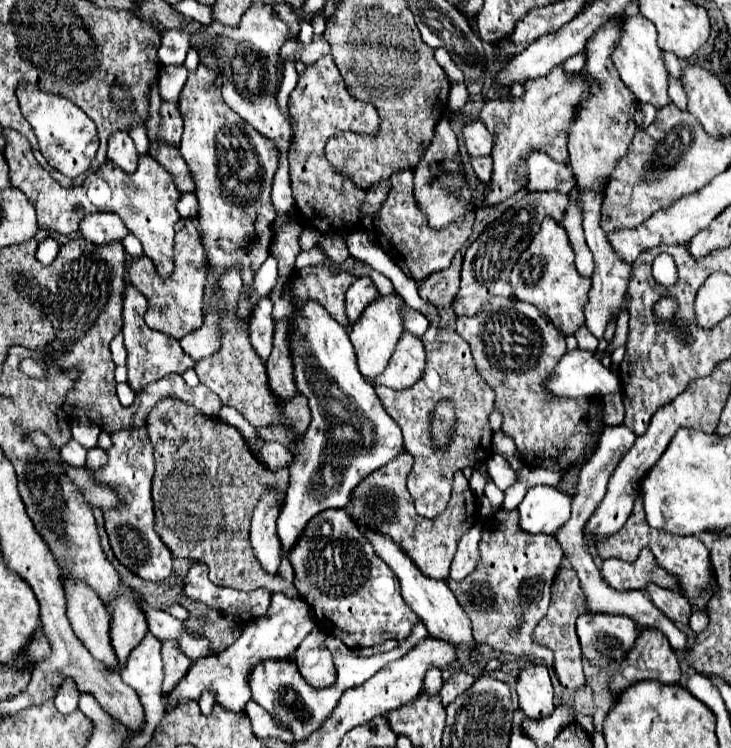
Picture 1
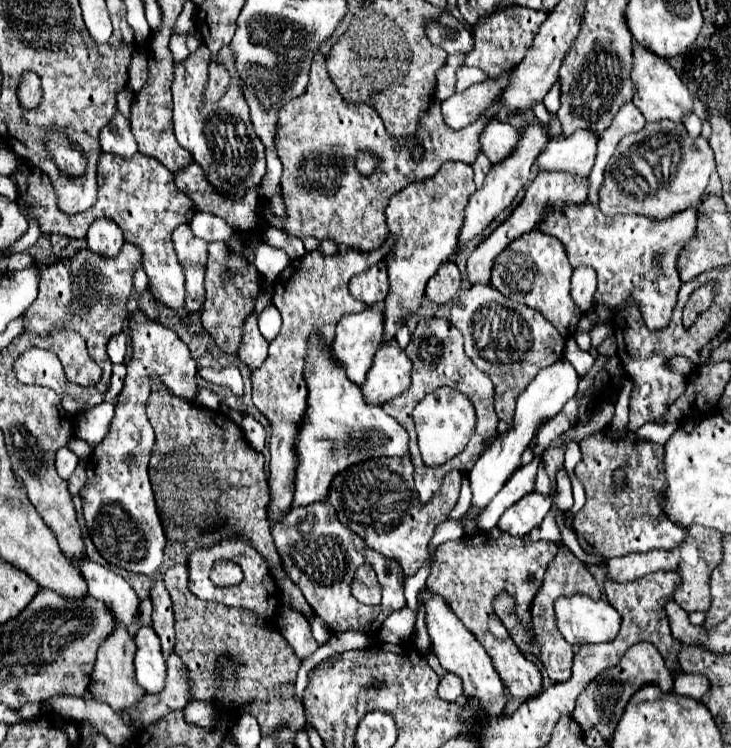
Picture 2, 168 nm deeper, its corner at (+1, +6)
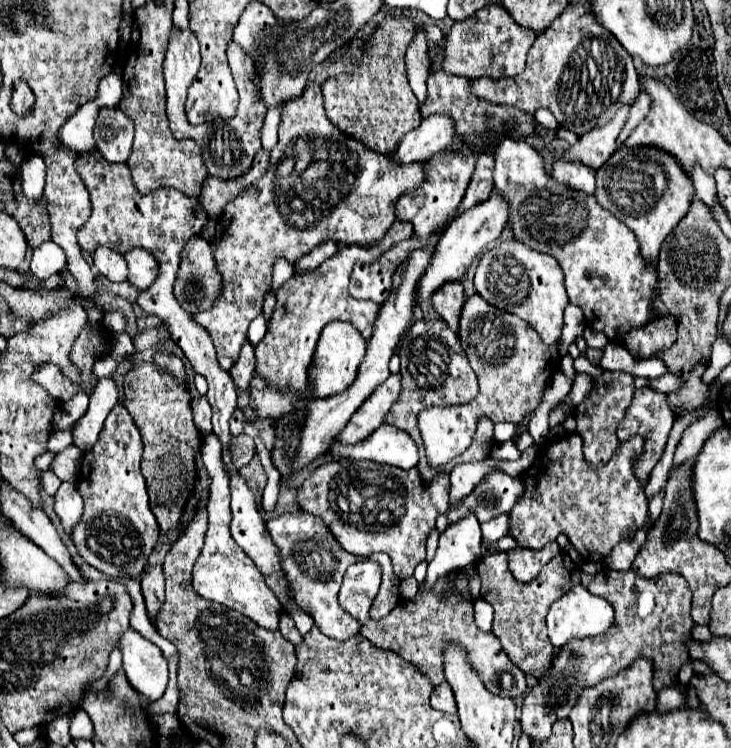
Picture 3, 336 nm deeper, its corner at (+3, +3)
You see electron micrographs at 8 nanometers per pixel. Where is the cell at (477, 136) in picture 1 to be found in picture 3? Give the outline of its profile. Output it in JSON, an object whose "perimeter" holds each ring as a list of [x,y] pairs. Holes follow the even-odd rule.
{"perimeter":[[[505,137],[495,145],[493,157],[495,157],[495,169],[493,169],[495,187],[509,201],[511,209],[509,221],[513,225],[515,239],[527,243],[535,251],[555,257],[561,263],[569,301],[583,309],[585,323],[589,329],[605,333],[611,341],[621,341],[629,329],[643,327],[651,317],[655,317],[651,305],[655,299],[655,285],[659,281],[657,263],[647,263],[643,259],[639,241],[631,233],[631,229],[627,229],[627,225],[623,225],[615,215],[611,215],[603,207],[599,207],[593,195],[585,195],[581,191],[577,193],[571,187],[547,177],[541,155],[525,141],[521,139],[513,141]]]}

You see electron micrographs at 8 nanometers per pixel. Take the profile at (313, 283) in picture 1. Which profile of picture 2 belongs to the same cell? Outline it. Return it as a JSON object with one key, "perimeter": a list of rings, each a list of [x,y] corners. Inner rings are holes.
{"perimeter":[[[389,238],[379,250],[375,252],[359,252],[359,250],[347,250],[343,254],[323,256],[321,252],[305,254],[303,258],[291,260],[291,276],[287,282],[287,270],[283,272],[283,278],[279,278],[273,286],[273,304],[277,306],[283,326],[275,340],[269,342],[269,356],[263,362],[261,368],[251,372],[253,382],[253,404],[257,410],[269,420],[271,424],[271,436],[269,436],[269,452],[271,452],[271,464],[269,464],[269,488],[271,488],[271,518],[277,520],[283,516],[291,502],[293,502],[293,484],[295,484],[295,472],[297,472],[297,452],[295,442],[299,434],[299,426],[305,418],[307,410],[307,382],[305,382],[305,356],[311,334],[319,334],[323,342],[331,342],[335,334],[337,320],[351,312],[361,312],[367,308],[367,304],[357,302],[349,292],[349,278],[357,272],[363,272],[371,266],[375,266],[379,260],[383,260],[391,248],[395,246],[397,238]]]}

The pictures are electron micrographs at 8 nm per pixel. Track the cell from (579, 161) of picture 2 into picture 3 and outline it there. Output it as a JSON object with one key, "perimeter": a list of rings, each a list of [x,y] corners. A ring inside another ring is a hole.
{"perimeter":[[[623,107],[605,127],[597,127],[589,133],[581,135],[575,145],[571,145],[569,149],[563,151],[561,159],[579,161],[579,163],[587,165],[589,169],[599,169],[617,149],[615,139],[625,125],[627,113],[629,113],[629,107]]]}

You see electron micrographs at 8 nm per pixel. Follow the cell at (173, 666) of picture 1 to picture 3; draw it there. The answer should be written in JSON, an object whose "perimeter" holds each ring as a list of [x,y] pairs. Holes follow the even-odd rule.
{"perimeter":[[[161,565],[147,567],[145,575],[141,577],[141,591],[143,591],[145,605],[147,605],[147,611],[149,611],[151,619],[155,619],[159,615],[159,609],[165,601],[163,589],[165,589],[165,577],[163,577]]]}

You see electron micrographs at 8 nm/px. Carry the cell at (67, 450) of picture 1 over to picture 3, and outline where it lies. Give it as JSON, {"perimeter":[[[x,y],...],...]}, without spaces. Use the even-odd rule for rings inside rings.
{"perimeter":[[[47,469],[47,471],[43,471],[43,475],[41,475],[41,485],[43,485],[45,493],[55,495],[57,489],[59,489],[59,485],[61,485],[61,479],[59,479],[51,469]]]}

